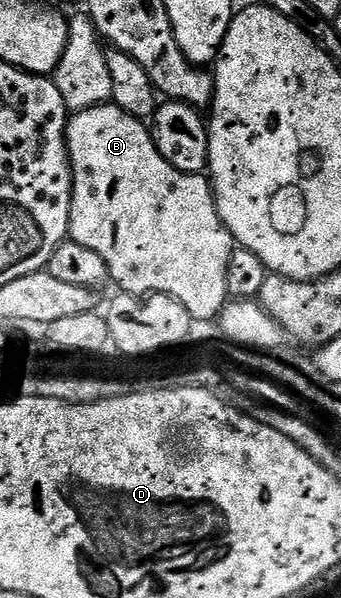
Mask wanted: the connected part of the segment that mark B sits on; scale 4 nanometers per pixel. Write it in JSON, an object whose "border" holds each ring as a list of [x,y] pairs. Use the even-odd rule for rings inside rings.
{"border":[[[112,102],[100,103],[97,107],[72,112],[65,124],[65,140],[67,141],[67,153],[69,164],[73,174],[73,192],[71,193],[71,213],[69,214],[68,238],[74,243],[84,245],[86,249],[99,253],[103,261],[107,261],[109,278],[115,284],[118,283],[120,290],[126,295],[148,297],[151,295],[169,295],[177,299],[183,309],[194,321],[201,319],[216,320],[229,299],[227,289],[227,265],[231,261],[231,253],[234,249],[233,235],[227,229],[227,225],[219,217],[217,212],[217,197],[215,188],[204,174],[192,175],[175,169],[167,161],[163,161],[163,153],[155,149],[153,132],[142,120],[123,113],[123,109],[113,106]]]}

